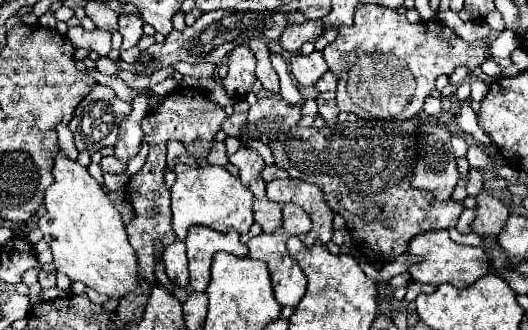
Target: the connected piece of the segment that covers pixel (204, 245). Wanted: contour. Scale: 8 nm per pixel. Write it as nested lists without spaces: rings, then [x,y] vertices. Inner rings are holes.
[[[196,225],[188,231],[186,237],[186,249],[188,249],[188,267],[190,267],[190,287],[194,291],[206,291],[210,281],[210,265],[212,257],[218,251],[232,253],[236,257],[246,257],[248,247],[240,243],[238,231],[230,229],[228,233],[212,231],[210,227]]]

